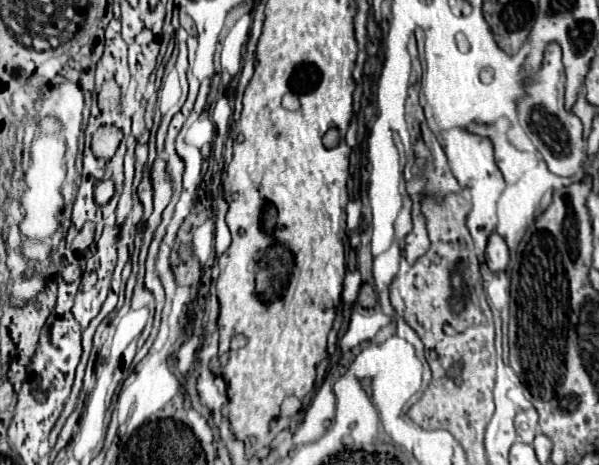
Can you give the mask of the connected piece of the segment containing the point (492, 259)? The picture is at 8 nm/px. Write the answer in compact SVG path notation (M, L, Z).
M493 233L493 235L489 237L485 261L487 261L489 269L495 271L495 273L507 269L507 265L509 265L509 251L507 251L507 245L505 245L505 241L501 239L501 235Z

